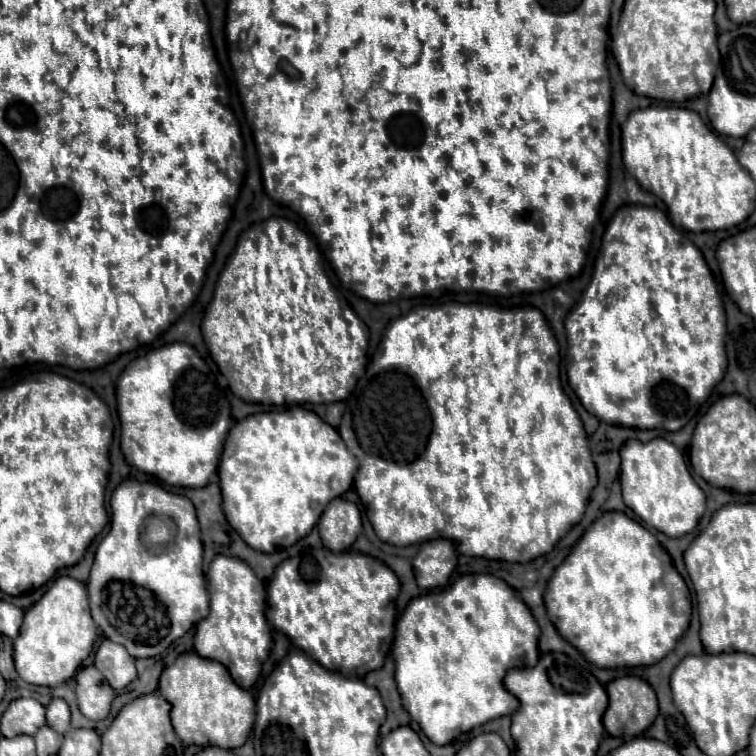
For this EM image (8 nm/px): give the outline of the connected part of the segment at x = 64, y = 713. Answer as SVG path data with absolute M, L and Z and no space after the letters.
M56 697L48 703L46 723L58 733L66 733L70 729L70 709L68 709L68 703L64 699Z

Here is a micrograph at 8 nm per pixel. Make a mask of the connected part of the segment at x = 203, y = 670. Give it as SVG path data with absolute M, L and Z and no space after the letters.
M198 653L178 655L176 661L162 671L158 693L170 701L174 731L186 745L218 745L224 749L236 749L244 745L254 725L254 697L232 681L222 663L200 657Z

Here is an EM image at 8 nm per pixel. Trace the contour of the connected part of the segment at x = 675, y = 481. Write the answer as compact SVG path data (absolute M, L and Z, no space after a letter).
M662 437L648 443L628 439L620 447L620 485L624 503L650 527L668 537L682 537L690 533L706 511L706 495L692 479L684 455Z

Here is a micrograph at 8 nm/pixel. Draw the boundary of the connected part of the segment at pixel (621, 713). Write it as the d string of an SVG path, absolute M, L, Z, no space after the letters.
M626 675L614 679L606 685L608 691L608 709L604 713L604 727L614 737L636 737L642 735L654 721L658 713L658 701L654 689L636 675Z

